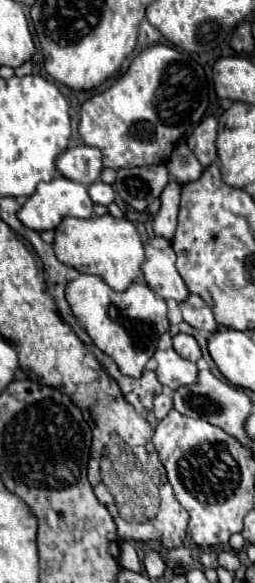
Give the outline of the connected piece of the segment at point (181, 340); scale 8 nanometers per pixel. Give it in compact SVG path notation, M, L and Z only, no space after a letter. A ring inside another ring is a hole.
M177 333L173 337L173 349L183 357L183 359L189 359L189 361L197 361L201 359L201 347L197 343L197 339L193 335L187 335L187 333Z

